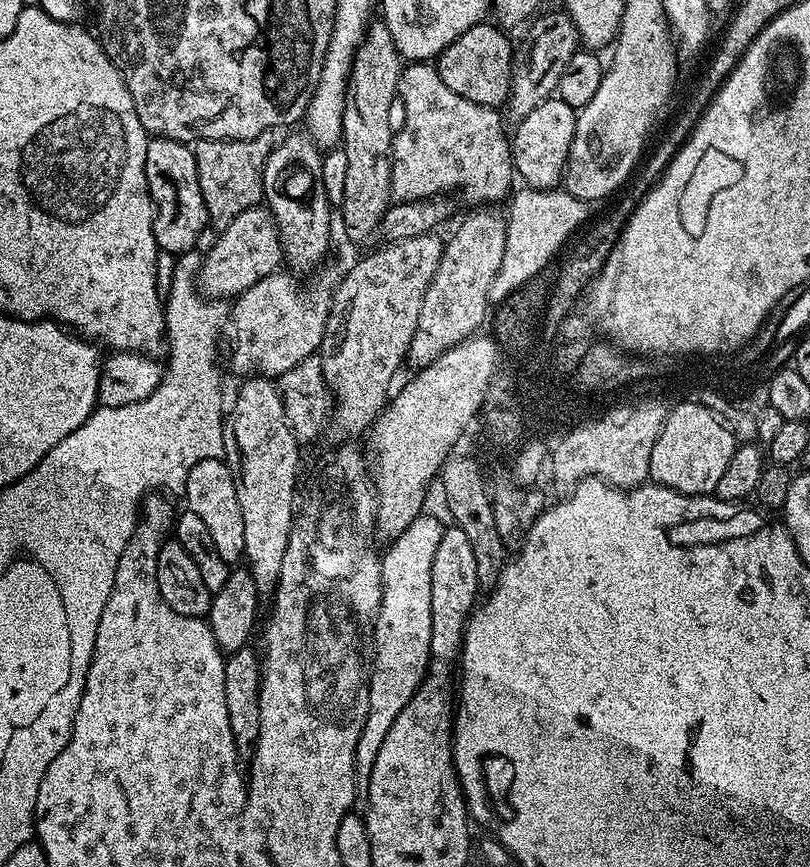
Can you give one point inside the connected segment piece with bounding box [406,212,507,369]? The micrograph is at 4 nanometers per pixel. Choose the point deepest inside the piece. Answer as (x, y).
(456, 301)

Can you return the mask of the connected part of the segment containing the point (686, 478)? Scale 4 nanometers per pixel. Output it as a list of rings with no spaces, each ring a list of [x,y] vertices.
[[[699,402],[690,404],[677,403],[664,421],[658,434],[658,442],[654,442],[654,451],[650,453],[650,480],[653,484],[661,484],[675,492],[687,496],[706,496],[715,493],[718,482],[726,466],[730,466],[730,458],[735,454],[738,441],[732,436],[728,426],[719,416],[713,414],[711,408]]]

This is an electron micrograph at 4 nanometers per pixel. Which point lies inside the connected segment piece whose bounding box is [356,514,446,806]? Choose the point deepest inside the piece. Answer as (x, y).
(402, 648)

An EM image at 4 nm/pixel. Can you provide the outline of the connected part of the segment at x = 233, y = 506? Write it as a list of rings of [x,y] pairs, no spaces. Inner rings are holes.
[[[223,459],[199,460],[188,471],[182,496],[183,499],[188,499],[187,511],[198,514],[198,518],[202,518],[203,524],[206,525],[206,530],[210,530],[210,538],[218,550],[218,555],[229,566],[235,565],[244,555],[246,533],[242,522],[242,506],[238,506],[238,490],[236,479],[232,477],[232,469]]]

